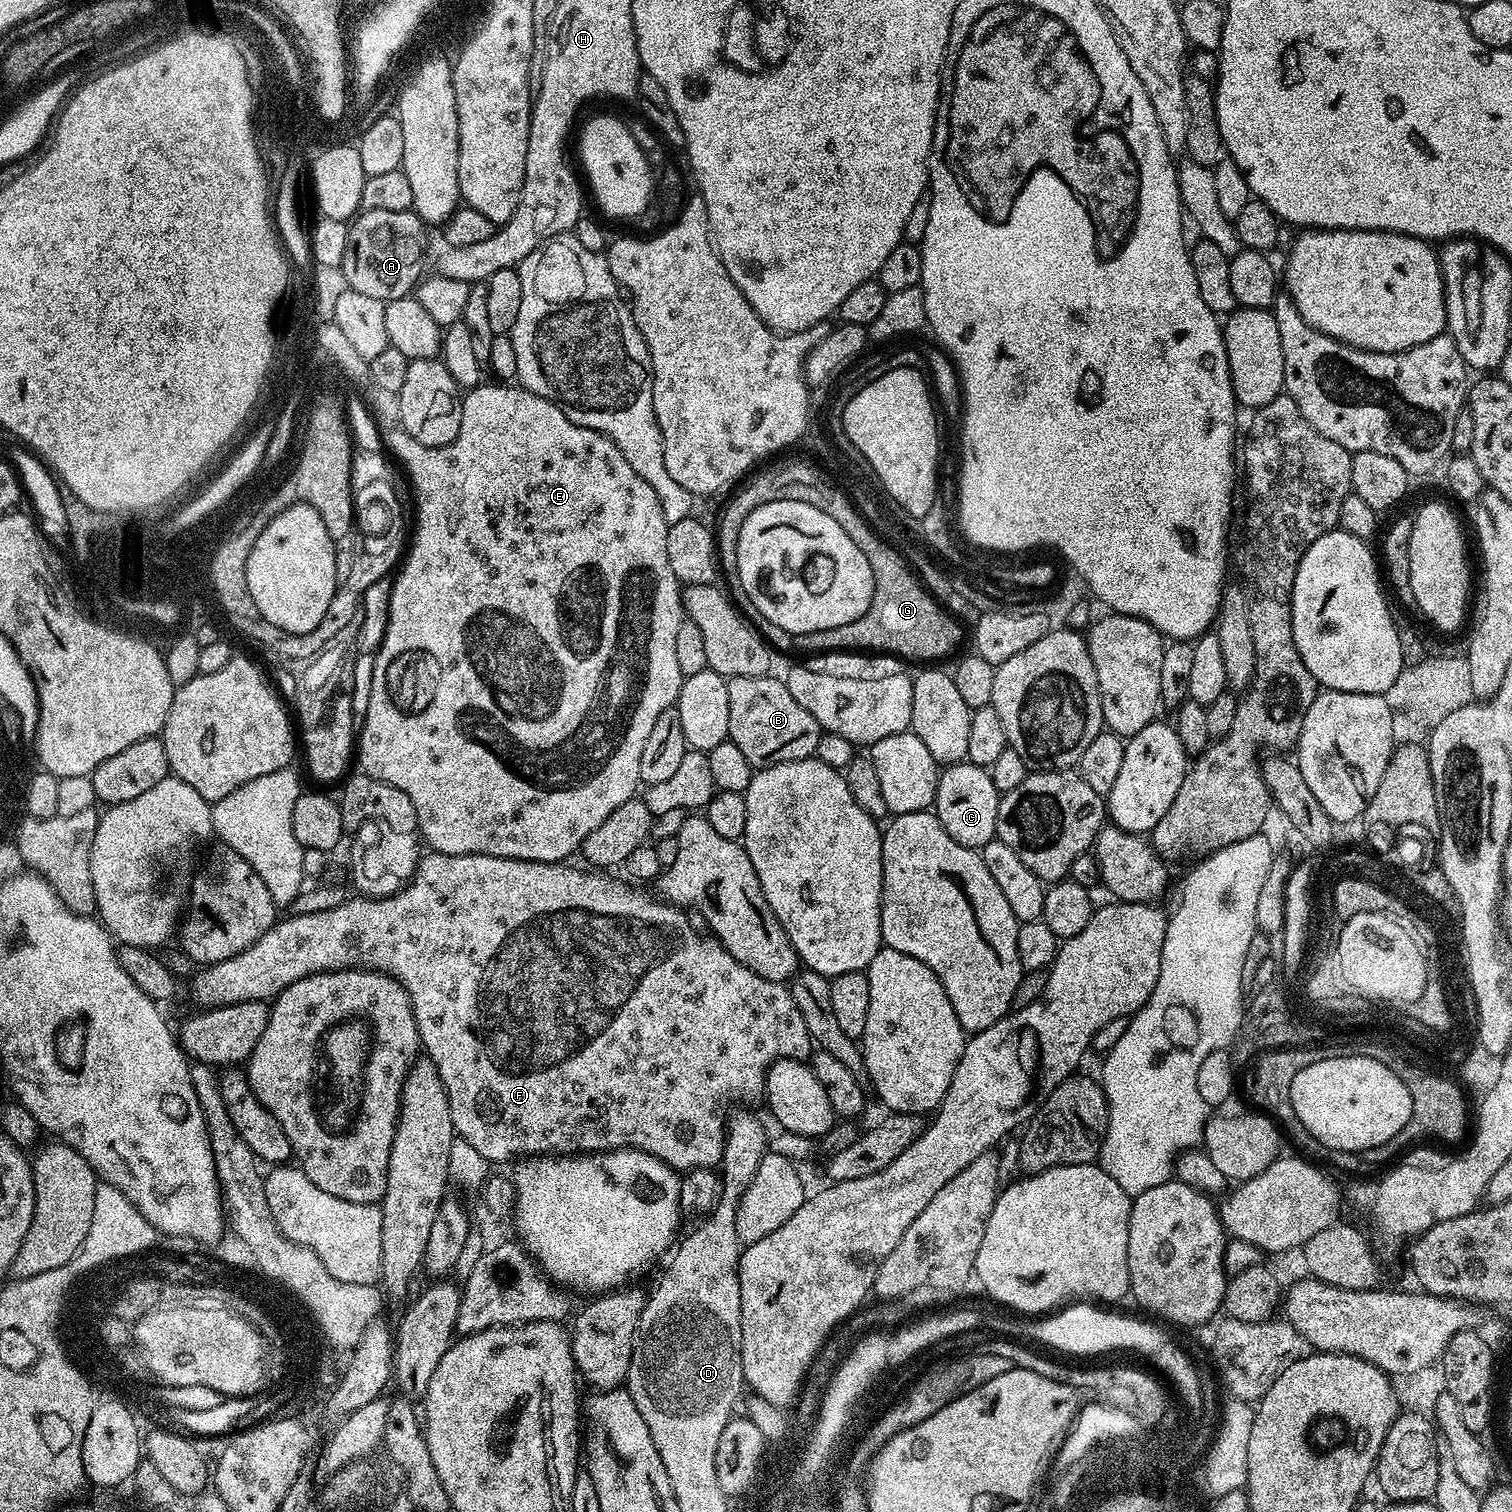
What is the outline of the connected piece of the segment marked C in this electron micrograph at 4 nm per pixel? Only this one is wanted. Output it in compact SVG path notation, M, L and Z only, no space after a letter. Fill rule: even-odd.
M967 762L949 764L940 772L940 780L936 784L934 814L942 822L946 834L954 838L954 842L980 850L996 839L1001 795L994 786L989 769Z

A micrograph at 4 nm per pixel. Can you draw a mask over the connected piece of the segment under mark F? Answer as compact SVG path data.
M429 851L421 855L411 880L392 896L345 899L327 912L288 914L285 920L284 917L277 919L258 942L237 956L225 956L202 969L192 980L192 996L201 1004L201 1009L215 1010L247 1000L271 1001L295 980L319 972L338 972L359 966L364 970L390 973L408 993L423 1051L434 1061L444 1082L455 1135L474 1146L487 1162L508 1160L511 1156L520 1158L525 1154L599 1154L617 1148L638 1148L677 1170L711 1169L723 1158L728 1107L735 1100L756 1100L759 1096L761 1099L766 1092L768 1070L777 1060L787 1058L804 1062L813 1055L814 1041L806 1030L806 1022L784 984L770 982L742 966L742 962L735 960L719 940L703 940L688 921L687 911L655 895L647 896L636 889L639 887L623 879L611 880L608 877L611 875L603 871L571 868L570 865L568 862L547 864L490 854Z

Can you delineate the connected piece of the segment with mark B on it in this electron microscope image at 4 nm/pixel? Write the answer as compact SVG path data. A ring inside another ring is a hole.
M775 675L766 676L733 676L728 680L728 693L730 694L730 726L728 739L742 750L746 762L754 770L772 768L775 764L785 764L795 760L807 760L815 757L818 738L822 731L820 723L805 710L790 694L787 683L783 679L775 680Z

